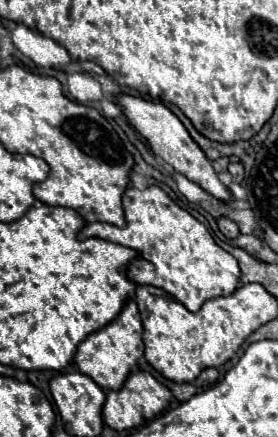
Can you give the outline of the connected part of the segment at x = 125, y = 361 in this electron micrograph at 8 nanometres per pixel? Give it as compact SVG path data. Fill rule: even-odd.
M127 301L123 311L103 329L91 333L85 341L79 343L75 353L75 365L87 377L91 377L105 391L119 391L129 377L131 369L137 365L137 359L143 355L143 323L135 301Z

